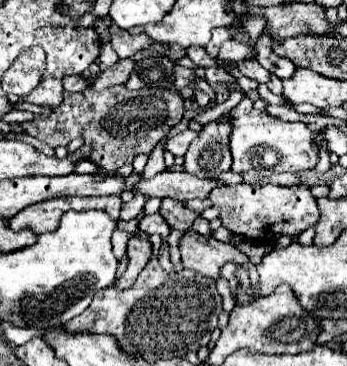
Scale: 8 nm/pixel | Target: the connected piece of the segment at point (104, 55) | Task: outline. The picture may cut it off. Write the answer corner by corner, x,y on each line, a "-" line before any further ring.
106,43
106,45
100,47
98,59
100,59
100,65
102,65
102,67
110,67
110,65
114,65
114,63
118,61
118,55
116,55
116,51
112,51
112,47

